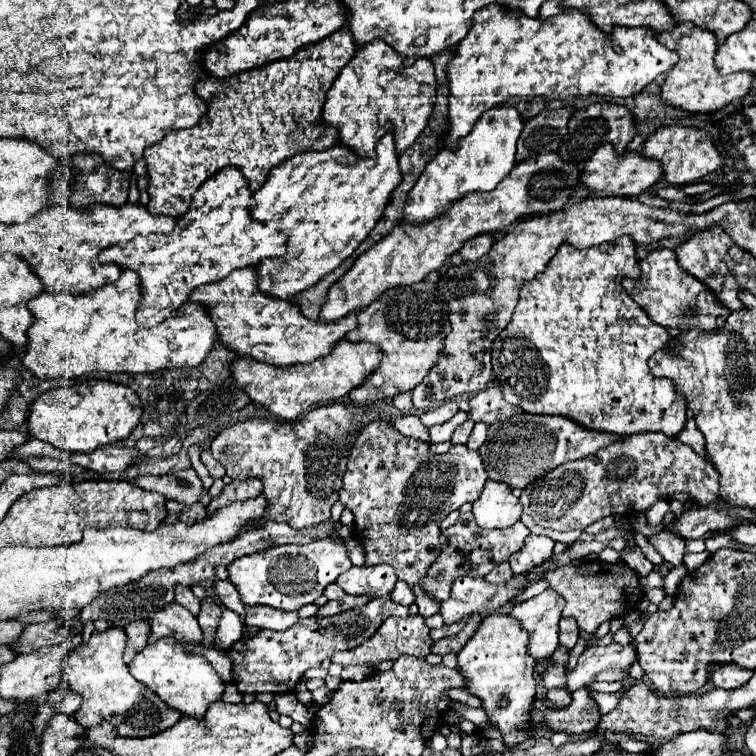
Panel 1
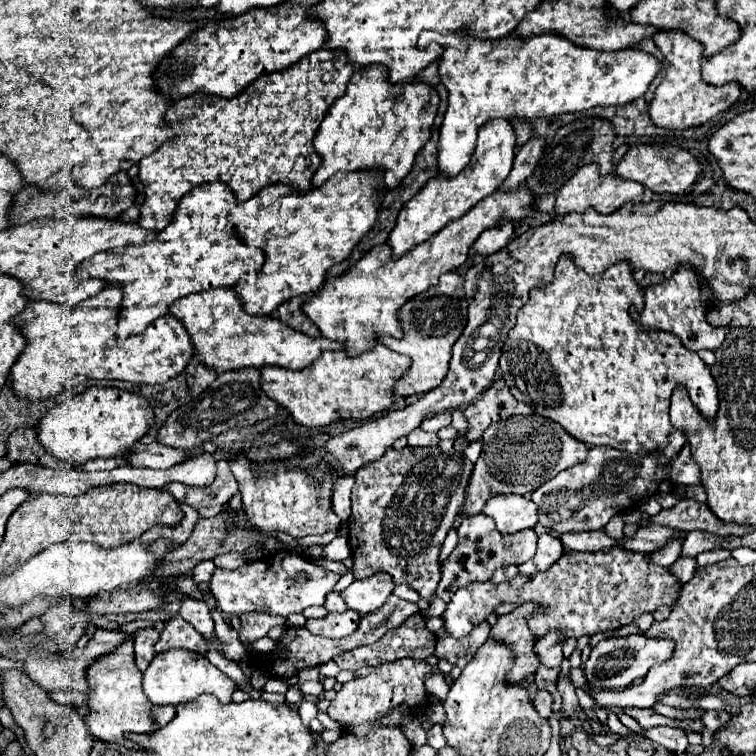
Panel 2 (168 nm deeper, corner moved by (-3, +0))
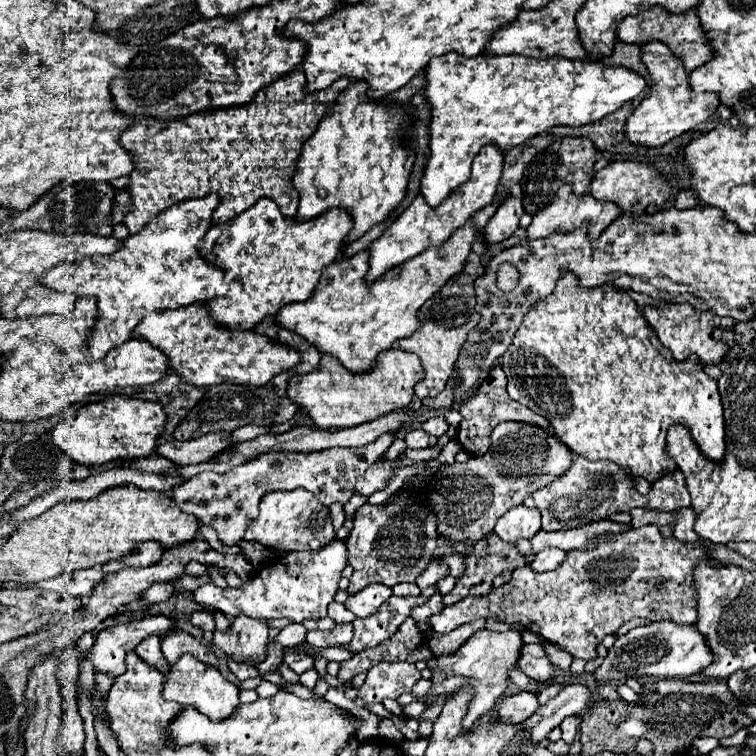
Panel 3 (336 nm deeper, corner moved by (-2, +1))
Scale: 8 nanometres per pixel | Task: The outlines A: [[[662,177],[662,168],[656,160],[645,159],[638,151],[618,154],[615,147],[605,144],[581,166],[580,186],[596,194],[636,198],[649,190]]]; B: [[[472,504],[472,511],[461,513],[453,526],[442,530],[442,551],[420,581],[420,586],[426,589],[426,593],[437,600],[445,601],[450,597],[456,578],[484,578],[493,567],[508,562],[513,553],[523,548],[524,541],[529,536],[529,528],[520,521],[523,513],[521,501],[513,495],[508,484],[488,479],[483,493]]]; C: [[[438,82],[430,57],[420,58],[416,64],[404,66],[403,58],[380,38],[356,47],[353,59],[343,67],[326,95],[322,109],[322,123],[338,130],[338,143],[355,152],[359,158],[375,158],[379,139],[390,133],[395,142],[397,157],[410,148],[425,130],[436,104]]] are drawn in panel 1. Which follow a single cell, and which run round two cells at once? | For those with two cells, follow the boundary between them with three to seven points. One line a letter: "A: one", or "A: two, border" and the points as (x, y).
A: one
B: two, border (472, 510), (475, 521), (483, 528), (508, 527), (519, 521)
C: one

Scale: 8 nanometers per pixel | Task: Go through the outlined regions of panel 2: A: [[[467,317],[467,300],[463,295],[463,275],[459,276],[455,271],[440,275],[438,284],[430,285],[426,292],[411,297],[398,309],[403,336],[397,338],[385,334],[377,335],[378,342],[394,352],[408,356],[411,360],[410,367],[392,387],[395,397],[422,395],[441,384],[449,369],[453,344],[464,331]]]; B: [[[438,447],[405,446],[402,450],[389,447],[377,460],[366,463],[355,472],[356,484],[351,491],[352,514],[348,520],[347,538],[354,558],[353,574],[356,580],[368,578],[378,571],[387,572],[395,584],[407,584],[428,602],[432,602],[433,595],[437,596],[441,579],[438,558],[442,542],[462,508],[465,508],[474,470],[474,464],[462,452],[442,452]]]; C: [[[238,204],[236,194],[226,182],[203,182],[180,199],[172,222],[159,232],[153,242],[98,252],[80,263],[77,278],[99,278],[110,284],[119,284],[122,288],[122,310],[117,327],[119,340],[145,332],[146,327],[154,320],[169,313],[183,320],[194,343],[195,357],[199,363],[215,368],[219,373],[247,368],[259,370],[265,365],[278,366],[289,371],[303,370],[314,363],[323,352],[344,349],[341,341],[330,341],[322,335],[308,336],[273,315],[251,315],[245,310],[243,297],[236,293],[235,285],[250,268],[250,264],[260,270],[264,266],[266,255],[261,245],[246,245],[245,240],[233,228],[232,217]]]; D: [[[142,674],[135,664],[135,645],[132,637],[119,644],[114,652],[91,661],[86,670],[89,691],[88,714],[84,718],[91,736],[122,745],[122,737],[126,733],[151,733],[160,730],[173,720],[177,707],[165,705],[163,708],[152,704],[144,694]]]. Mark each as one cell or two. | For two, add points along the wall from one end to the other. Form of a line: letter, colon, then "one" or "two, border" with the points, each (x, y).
A: one
B: one
C: two, border (234, 287), (213, 287), (184, 295), (170, 308), (169, 312)
D: one

